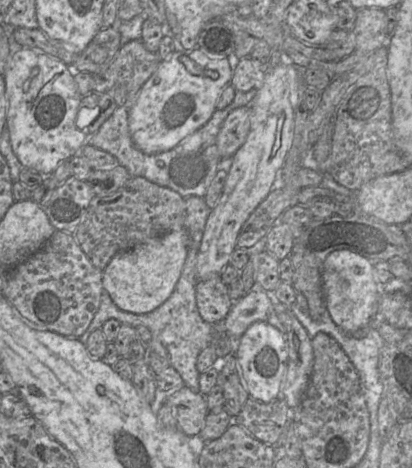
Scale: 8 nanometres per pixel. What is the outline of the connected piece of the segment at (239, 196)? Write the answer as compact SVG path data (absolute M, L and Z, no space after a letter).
M279 64L269 68L261 87L251 102L251 125L243 145L230 160L222 195L208 216L196 258L197 280L219 275L237 248L241 226L254 209L274 189L276 172L280 169L292 146L294 111L290 94L299 87L299 68L293 64Z

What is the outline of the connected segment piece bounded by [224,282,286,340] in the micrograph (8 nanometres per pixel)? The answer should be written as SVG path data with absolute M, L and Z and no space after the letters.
M255 282L253 290L249 290L238 301L233 301L224 319L224 326L227 334L239 340L248 327L257 321L266 322L281 333L286 333L284 325L275 312L271 293L264 291Z

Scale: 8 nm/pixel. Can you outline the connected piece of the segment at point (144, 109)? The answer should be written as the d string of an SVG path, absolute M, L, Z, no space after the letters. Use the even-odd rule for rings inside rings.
M176 40L175 46L176 51L169 58L161 60L129 109L131 138L135 146L146 154L166 152L205 125L216 110L221 91L231 82L233 68L227 58L209 57L199 48L185 50ZM184 56L195 61L202 70L217 73L218 77L213 79L206 75L191 74L182 62Z

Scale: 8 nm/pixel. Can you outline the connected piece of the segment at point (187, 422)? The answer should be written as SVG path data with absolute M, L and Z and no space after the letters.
M187 386L168 393L165 403L172 410L177 427L187 436L198 435L202 430L209 412L205 395L195 393Z

